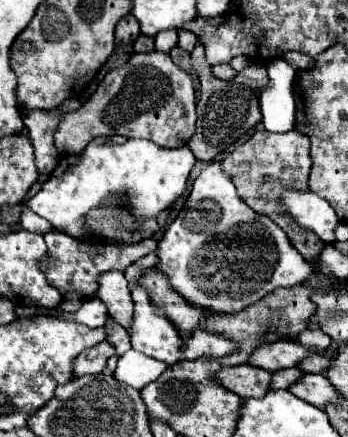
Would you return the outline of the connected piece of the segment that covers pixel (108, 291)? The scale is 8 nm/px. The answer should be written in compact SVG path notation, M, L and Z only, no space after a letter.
M111 270L105 272L99 278L99 300L109 308L109 314L117 324L121 324L129 334L133 326L133 302L131 302L131 290L127 286L127 280L121 272Z

